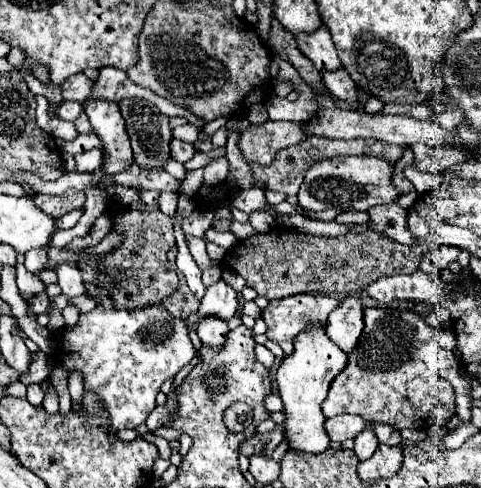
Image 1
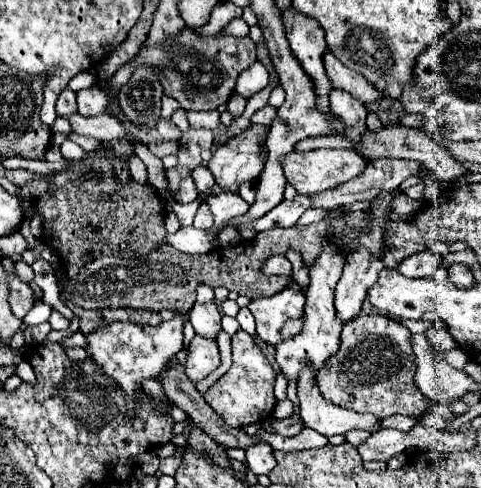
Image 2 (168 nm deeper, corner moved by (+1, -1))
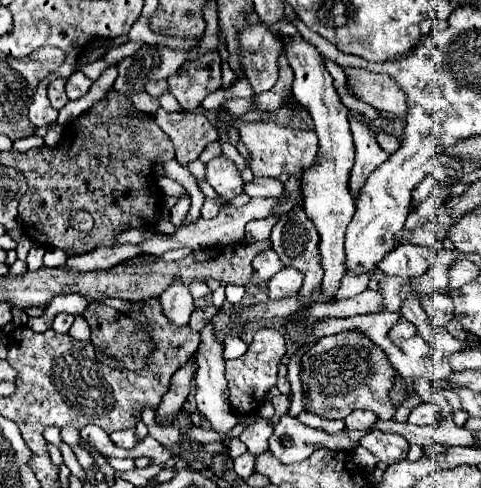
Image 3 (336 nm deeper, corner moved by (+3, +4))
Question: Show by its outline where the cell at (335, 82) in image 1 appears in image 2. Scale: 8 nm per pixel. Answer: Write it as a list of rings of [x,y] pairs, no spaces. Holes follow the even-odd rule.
[[[331,89],[329,103],[331,103],[331,111],[337,117],[341,117],[341,121],[345,121],[349,125],[345,137],[359,141],[361,135],[367,131],[367,127],[365,127],[367,109],[365,109],[365,105],[361,105],[361,101],[357,101],[355,97],[349,97],[349,93],[345,93],[343,89]]]

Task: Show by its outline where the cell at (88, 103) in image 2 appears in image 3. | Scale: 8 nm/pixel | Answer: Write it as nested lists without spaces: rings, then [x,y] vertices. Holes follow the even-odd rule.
[[[73,72],[69,78],[67,78],[67,84],[65,84],[65,92],[69,96],[69,100],[77,100],[81,96],[85,96],[91,88],[91,80],[83,74],[83,72]]]

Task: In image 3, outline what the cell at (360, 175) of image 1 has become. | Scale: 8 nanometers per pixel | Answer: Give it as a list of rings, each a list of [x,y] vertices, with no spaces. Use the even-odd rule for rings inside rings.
[[[241,122],[239,126],[239,140],[249,150],[249,168],[255,176],[263,178],[277,178],[281,174],[295,174],[305,172],[317,158],[317,136],[311,130],[299,130],[281,126],[277,122]]]

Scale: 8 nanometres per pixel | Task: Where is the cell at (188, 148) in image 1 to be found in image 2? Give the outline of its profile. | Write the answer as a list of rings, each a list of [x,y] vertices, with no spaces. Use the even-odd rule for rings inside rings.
[[[159,119],[157,121],[157,131],[163,139],[169,139],[169,141],[179,141],[181,139],[181,131],[175,127],[173,121],[165,121],[165,119]]]

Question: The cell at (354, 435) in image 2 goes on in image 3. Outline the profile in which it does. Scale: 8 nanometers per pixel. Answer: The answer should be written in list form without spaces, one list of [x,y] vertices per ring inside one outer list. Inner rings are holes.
[[[355,410],[345,418],[345,424],[349,430],[365,430],[371,428],[375,422],[375,414],[371,410]]]

